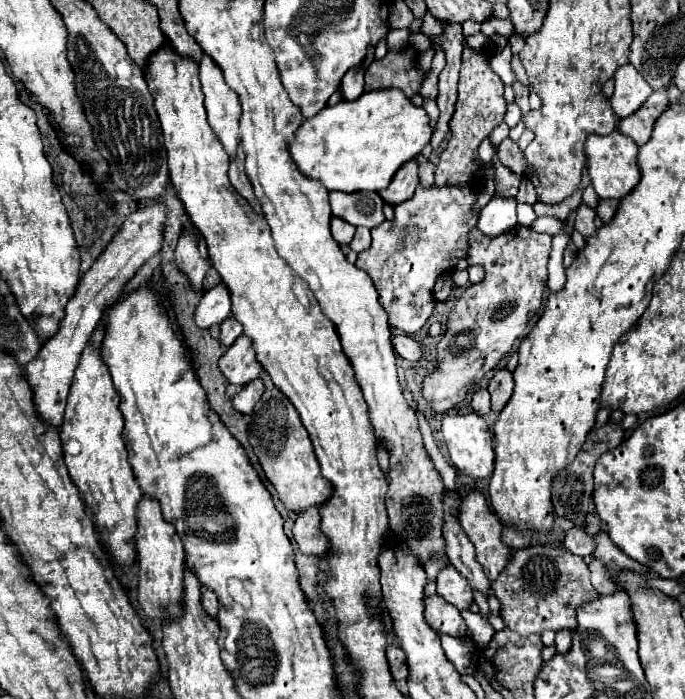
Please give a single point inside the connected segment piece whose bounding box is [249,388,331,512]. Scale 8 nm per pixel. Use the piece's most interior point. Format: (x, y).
(279, 440)

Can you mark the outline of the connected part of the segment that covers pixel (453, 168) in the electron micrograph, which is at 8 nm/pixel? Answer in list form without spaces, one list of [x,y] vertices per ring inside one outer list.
[[[473,48],[463,50],[463,64],[459,74],[459,98],[455,106],[455,114],[449,122],[451,138],[441,152],[437,170],[435,170],[435,186],[467,186],[467,188],[481,188],[483,186],[483,162],[477,154],[479,144],[489,136],[489,132],[505,118],[505,98],[503,98],[503,82],[499,76],[489,68],[487,62],[489,52],[477,52]]]

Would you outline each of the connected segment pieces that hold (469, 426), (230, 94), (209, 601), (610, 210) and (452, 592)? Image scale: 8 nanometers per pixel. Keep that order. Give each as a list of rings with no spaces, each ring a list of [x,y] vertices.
[[[457,414],[457,416],[445,416],[441,424],[441,434],[449,450],[451,464],[471,478],[487,478],[493,472],[493,438],[491,430],[485,422],[485,418],[473,414]]]
[[[205,54],[201,64],[201,86],[205,94],[205,110],[207,122],[223,144],[229,158],[235,156],[239,148],[239,116],[241,116],[241,102],[239,96],[225,84],[221,68]]]
[[[203,590],[201,604],[203,604],[205,612],[207,612],[211,618],[217,616],[217,596],[215,596],[215,592],[211,592],[211,590]]]
[[[599,200],[597,204],[597,216],[603,220],[603,222],[609,222],[615,214],[615,208],[611,206],[611,200]]]
[[[445,566],[439,572],[437,594],[459,610],[465,610],[473,604],[473,590],[469,588],[467,580],[453,566]]]

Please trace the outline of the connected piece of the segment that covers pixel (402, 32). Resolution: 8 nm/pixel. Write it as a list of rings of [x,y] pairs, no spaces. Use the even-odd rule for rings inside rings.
[[[393,29],[387,36],[388,51],[396,52],[406,47],[409,36],[408,29]]]

